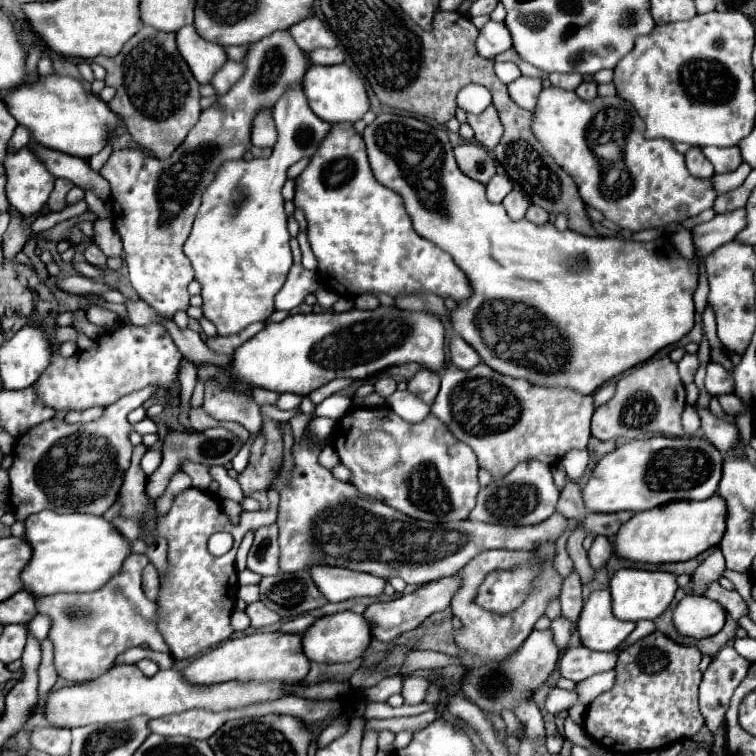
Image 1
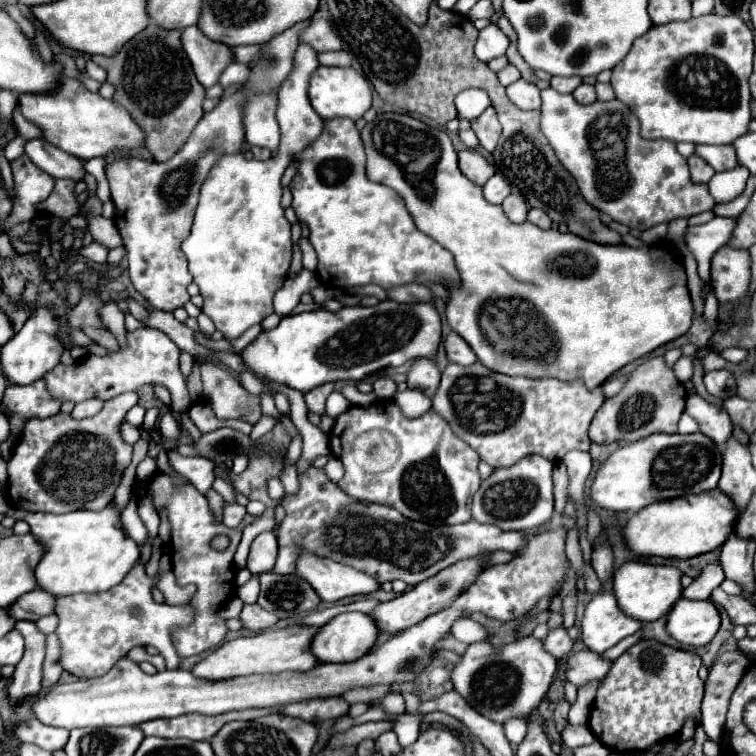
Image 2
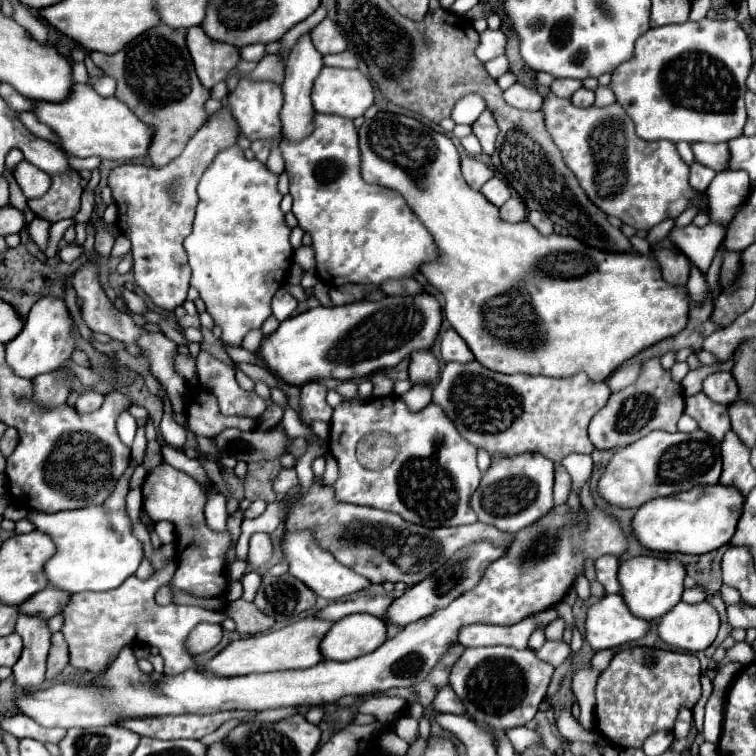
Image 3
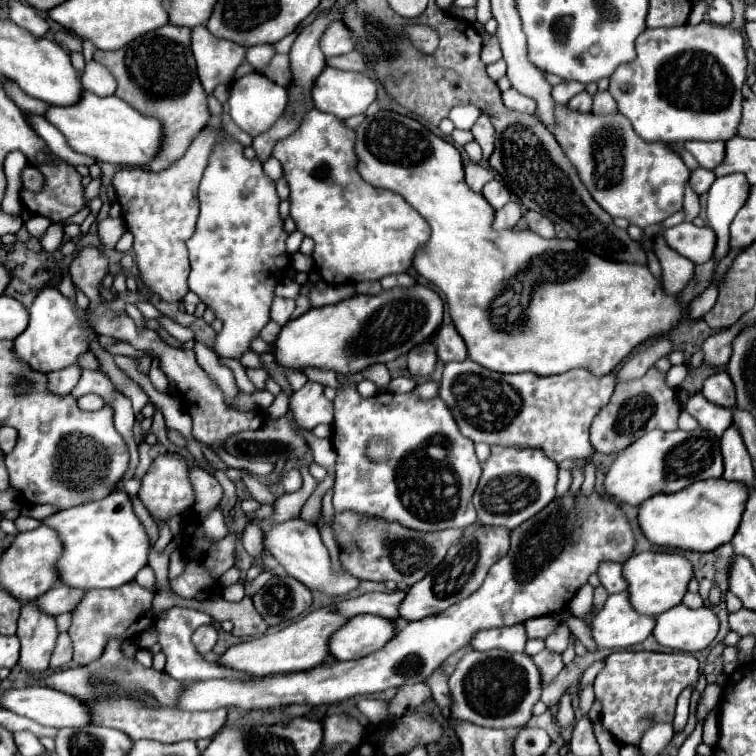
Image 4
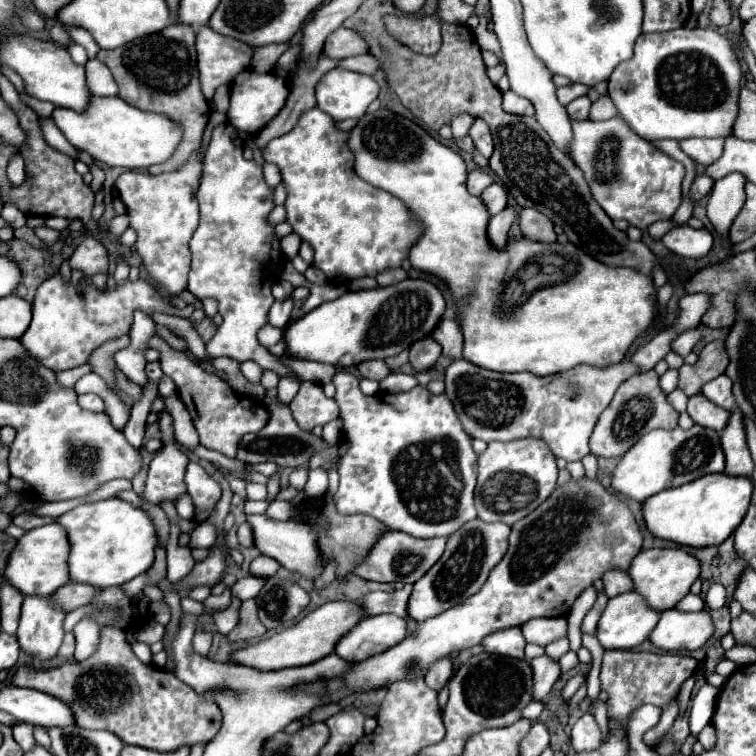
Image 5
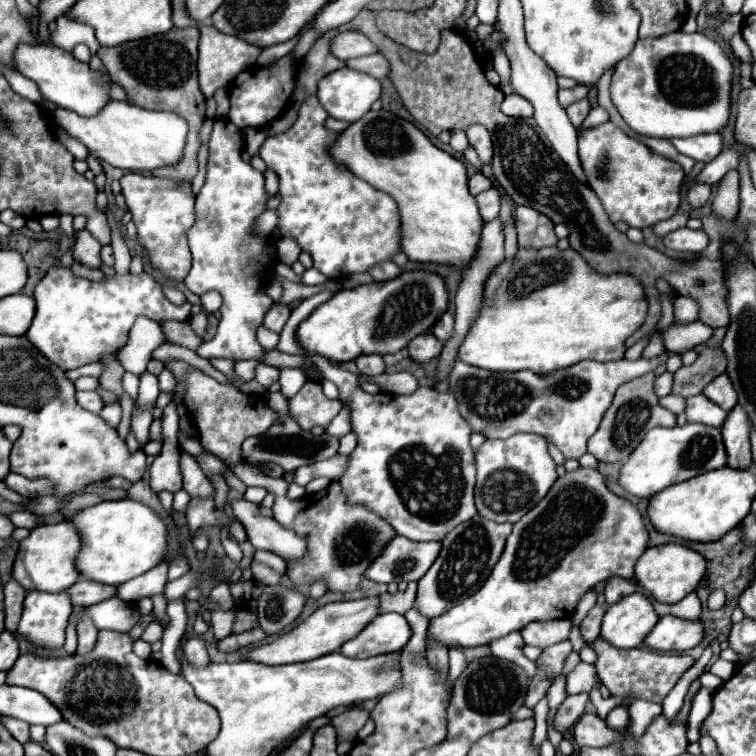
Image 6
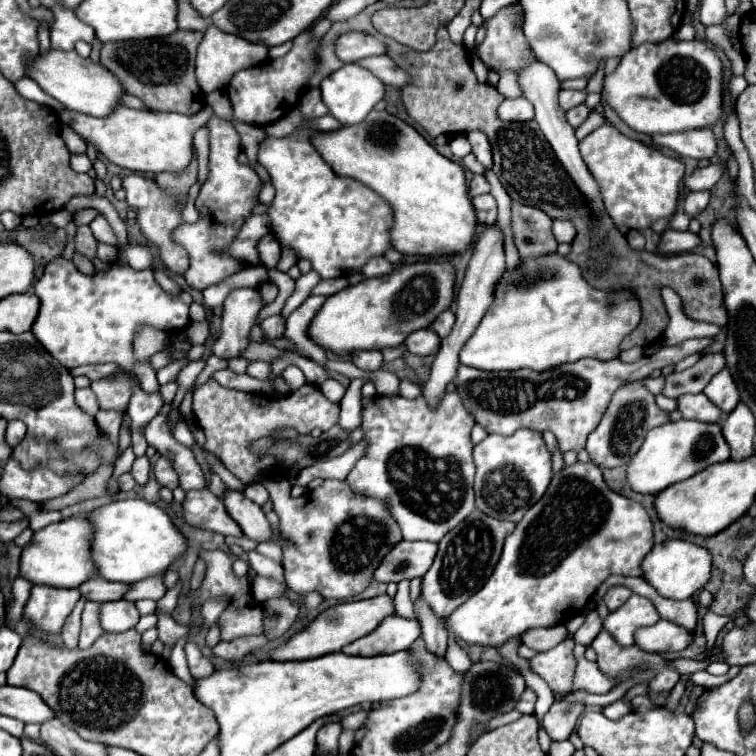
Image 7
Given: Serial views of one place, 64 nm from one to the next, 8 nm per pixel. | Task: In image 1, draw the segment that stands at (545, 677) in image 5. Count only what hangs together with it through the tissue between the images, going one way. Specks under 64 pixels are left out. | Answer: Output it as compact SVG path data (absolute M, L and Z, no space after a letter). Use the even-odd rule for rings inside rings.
M558 618L558 620L554 620L552 622L552 626L550 626L550 630L552 630L552 638L556 640L556 646L560 648L560 652L564 650L564 648L568 648L568 642L570 642L570 622L566 620L566 618Z

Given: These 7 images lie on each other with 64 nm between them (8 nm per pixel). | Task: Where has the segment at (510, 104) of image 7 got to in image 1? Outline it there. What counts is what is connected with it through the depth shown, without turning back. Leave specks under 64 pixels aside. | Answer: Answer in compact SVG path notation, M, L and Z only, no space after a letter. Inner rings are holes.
M520 76L512 84L508 84L508 94L510 98L524 110L534 110L538 94L542 90L542 80L540 78L528 78Z

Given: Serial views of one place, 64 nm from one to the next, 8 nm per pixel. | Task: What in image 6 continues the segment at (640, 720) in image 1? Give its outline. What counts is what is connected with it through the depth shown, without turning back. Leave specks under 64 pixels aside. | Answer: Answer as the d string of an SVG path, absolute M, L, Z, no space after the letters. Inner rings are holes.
M596 638L592 648L598 654L596 660L596 670L600 680L606 684L606 688L610 690L612 696L626 696L626 700L622 702L624 706L630 706L630 702L634 698L642 698L642 700L650 700L650 702L662 702L666 698L666 694L674 688L674 684L678 682L678 678L694 664L694 660L690 656L676 656L676 654L658 654L652 650L640 650L640 648L630 648L630 650L620 650L620 648L612 648L612 644Z

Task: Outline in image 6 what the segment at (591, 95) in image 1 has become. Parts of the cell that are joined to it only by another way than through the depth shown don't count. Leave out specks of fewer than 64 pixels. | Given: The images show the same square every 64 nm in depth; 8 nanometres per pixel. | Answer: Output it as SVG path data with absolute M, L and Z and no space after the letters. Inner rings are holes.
M580 100L580 102L576 102L576 104L572 104L572 106L568 106L566 108L566 112L568 112L568 118L570 118L570 122L576 126L576 128L580 128L580 124L584 122L584 118L588 116L588 112L590 112L590 102L588 100Z

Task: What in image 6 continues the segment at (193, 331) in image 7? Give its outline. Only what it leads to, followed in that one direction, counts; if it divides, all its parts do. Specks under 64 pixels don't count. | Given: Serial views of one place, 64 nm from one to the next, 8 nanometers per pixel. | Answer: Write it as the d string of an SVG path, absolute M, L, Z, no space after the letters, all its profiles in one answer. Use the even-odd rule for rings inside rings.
M201 311L200 313L191 315L189 323L194 332L198 334L201 338L204 338L208 324L206 313L204 311Z

